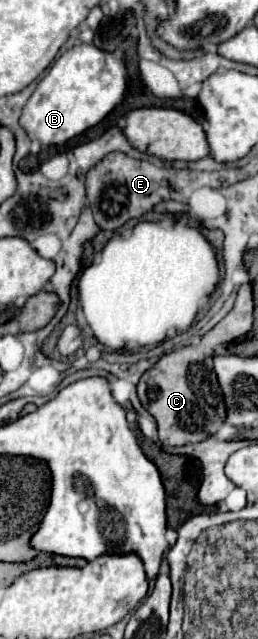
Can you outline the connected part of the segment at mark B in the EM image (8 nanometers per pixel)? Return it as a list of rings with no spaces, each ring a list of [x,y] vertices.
[[[78,43],[72,49],[68,49],[64,55],[60,55],[50,71],[40,79],[38,87],[30,95],[28,103],[22,109],[20,115],[20,127],[26,131],[30,139],[36,139],[42,145],[62,145],[76,135],[84,133],[86,129],[98,125],[124,97],[126,91],[126,67],[120,59],[114,57],[114,53],[106,53],[94,45]]]

